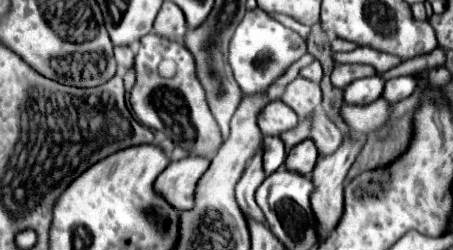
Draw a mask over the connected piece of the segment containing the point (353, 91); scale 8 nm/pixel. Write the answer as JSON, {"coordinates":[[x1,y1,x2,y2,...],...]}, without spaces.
{"coordinates":[[380,74,360,78,344,88,344,102,348,104,368,104,382,96,386,80]]}

